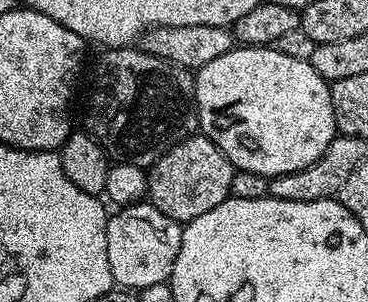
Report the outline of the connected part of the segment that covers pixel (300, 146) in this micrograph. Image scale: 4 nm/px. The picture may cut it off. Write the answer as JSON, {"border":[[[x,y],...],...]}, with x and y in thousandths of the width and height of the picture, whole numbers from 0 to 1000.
{"border":[[[641,156],[625,162],[601,195],[579,195],[579,209],[557,209],[527,245],[530,262],[530,361],[541,371],[541,427],[549,450],[563,454],[595,497],[620,520],[641,563],[663,560],[688,566],[698,579],[728,593],[783,573],[785,566],[818,566],[840,553],[894,487],[899,464],[916,450],[910,424],[910,384],[905,381],[905,341],[899,338],[899,288],[880,268],[861,235],[851,235],[842,199],[813,189],[788,189],[780,175],[766,175],[758,156]]]}

